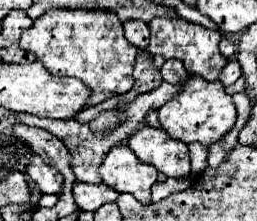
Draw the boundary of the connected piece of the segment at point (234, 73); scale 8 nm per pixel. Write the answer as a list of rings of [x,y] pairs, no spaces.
[[[229,61],[229,63],[223,67],[223,71],[219,73],[219,81],[221,81],[225,87],[231,85],[231,83],[235,83],[239,77],[241,77],[241,65],[239,65],[237,61]]]

